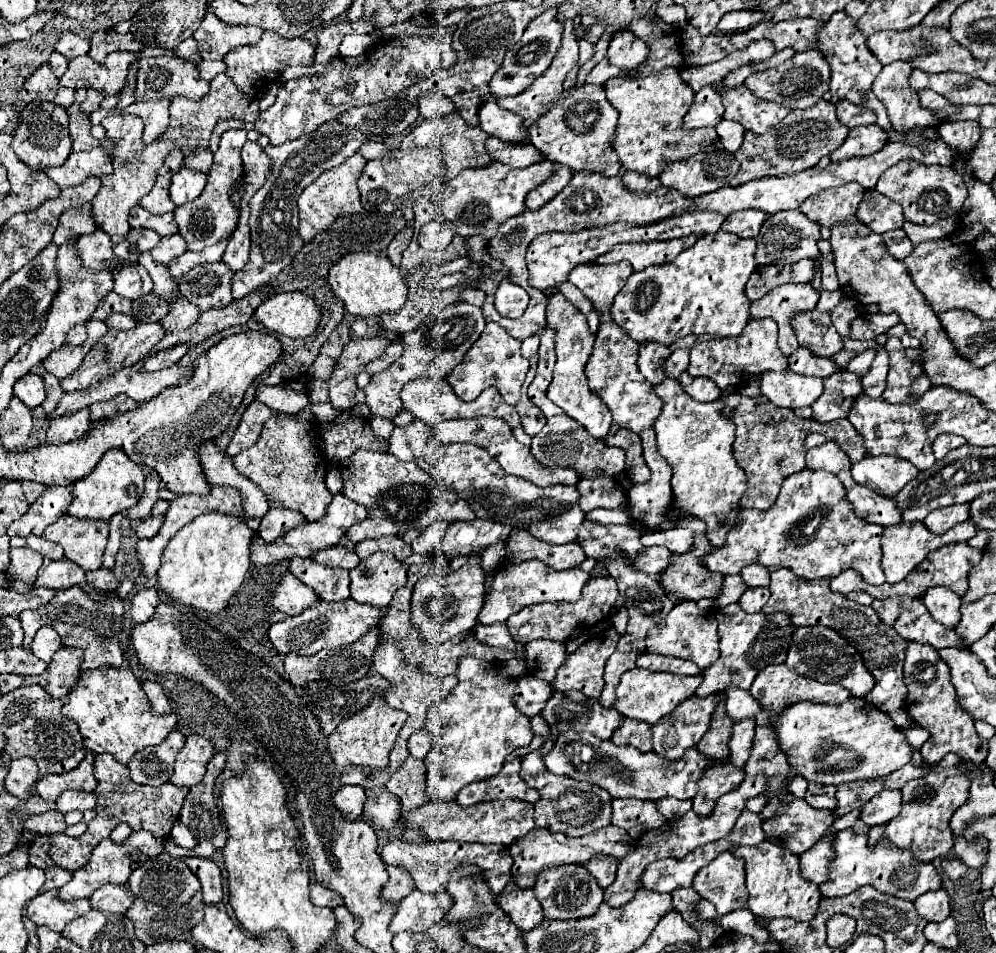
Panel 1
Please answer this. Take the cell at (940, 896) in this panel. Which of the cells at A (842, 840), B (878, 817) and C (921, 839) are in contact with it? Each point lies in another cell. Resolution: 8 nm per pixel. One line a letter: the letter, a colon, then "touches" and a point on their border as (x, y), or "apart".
A: touches (926, 892)
B: apart
C: apart

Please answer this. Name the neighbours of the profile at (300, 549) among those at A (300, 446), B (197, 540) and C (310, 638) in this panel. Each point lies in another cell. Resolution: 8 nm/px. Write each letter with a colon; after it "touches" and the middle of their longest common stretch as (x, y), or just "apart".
A: touches (317, 519)
B: touches (250, 548)
C: apart

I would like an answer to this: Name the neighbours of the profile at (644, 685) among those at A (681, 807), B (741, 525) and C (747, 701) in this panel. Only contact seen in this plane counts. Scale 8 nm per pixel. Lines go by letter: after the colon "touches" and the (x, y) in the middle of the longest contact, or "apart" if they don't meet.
A: apart
B: apart
C: apart

